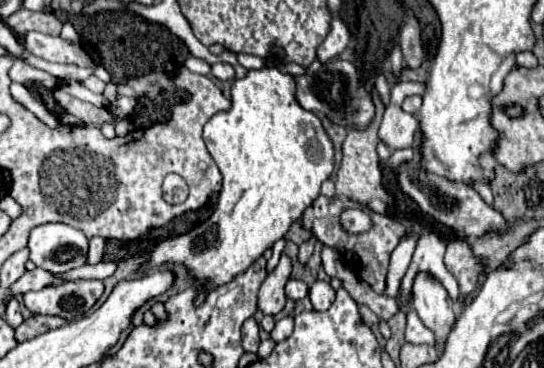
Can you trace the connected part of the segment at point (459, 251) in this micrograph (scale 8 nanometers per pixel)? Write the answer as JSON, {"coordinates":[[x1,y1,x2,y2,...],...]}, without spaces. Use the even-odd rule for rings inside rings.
{"coordinates":[[455,239,447,243,445,265,451,271,451,275,457,279,461,289,461,301,463,301,463,297,477,287,477,275,481,271,481,265,471,255,471,247,465,239]]}

